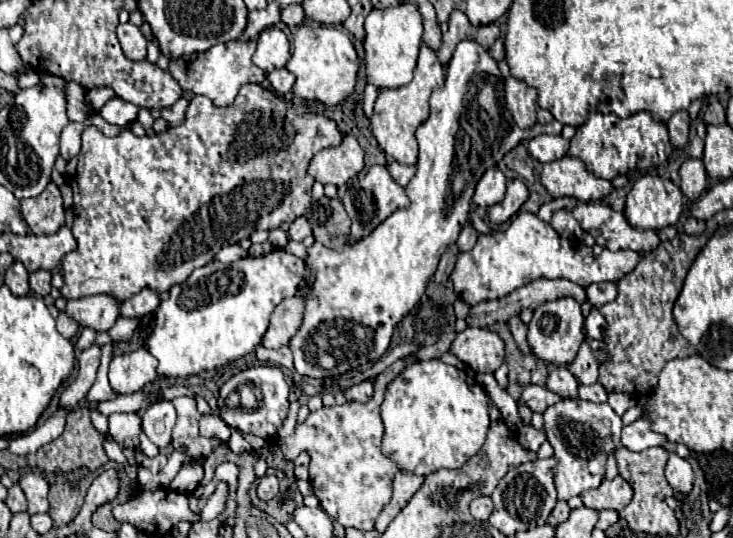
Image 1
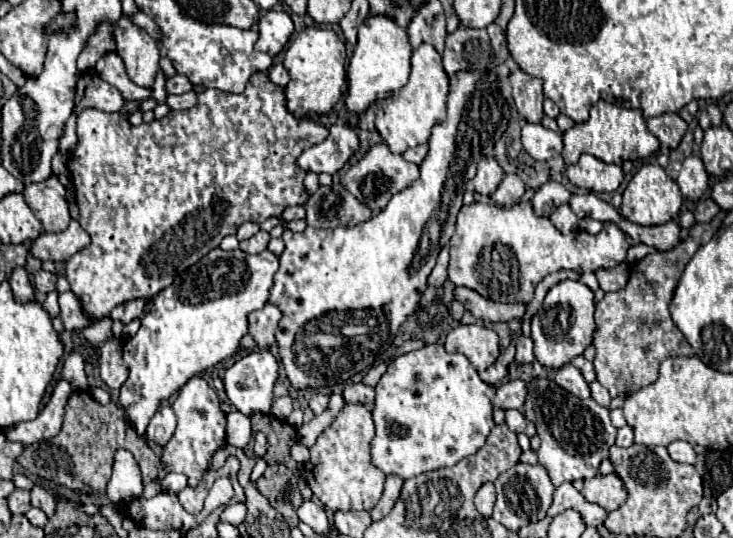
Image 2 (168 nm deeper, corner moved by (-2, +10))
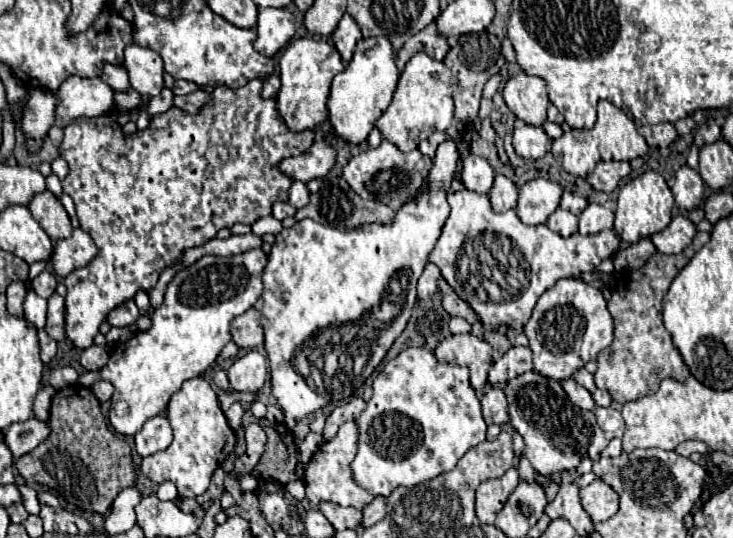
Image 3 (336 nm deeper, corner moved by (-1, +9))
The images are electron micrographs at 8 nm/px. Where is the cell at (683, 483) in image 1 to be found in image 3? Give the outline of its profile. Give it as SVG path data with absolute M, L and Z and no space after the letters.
M683 441L681 445L677 445L677 449L675 449L679 455L683 455L683 457L689 457L691 453L701 453L701 455L707 455L709 453L709 447L703 443L703 441Z

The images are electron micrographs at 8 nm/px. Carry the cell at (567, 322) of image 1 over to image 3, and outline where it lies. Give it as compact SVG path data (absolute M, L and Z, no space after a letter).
M561 279L537 301L531 319L525 325L525 335L529 339L529 349L533 351L535 371L547 379L565 381L611 345L613 319L601 289L581 279Z

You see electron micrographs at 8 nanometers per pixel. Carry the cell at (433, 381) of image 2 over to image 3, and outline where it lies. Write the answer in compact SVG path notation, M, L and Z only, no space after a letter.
M409 347L393 361L385 363L373 381L373 397L355 423L359 429L359 449L351 463L353 481L375 497L389 497L399 485L415 487L445 471L451 471L471 447L485 441L487 431L481 415L481 403L469 385L469 369L449 363L443 365L423 347Z

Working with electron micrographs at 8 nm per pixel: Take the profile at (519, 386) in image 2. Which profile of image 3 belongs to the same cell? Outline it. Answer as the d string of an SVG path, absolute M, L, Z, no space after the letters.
M489 389L481 399L483 419L487 425L505 425L509 421L509 413L505 407L505 395L501 389Z

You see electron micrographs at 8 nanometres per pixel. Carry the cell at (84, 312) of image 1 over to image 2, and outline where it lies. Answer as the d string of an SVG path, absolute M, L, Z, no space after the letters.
M68 290L68 292L60 294L58 302L60 302L60 318L62 318L64 328L66 328L68 332L72 332L72 330L82 330L82 328L86 328L86 326L92 324L92 318L84 312L84 308L82 308L82 304L80 304L80 300L76 298L74 292Z

